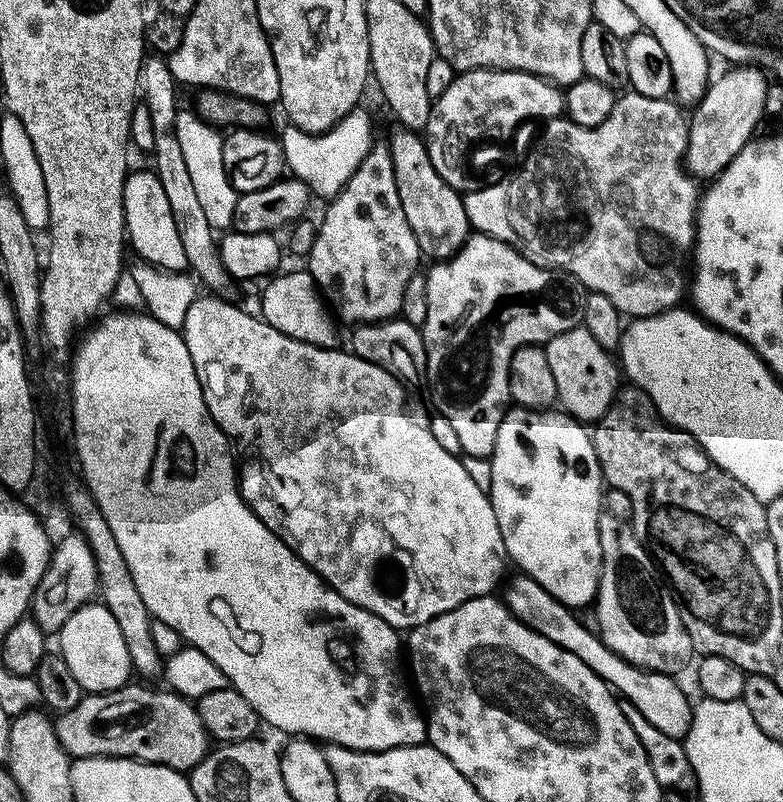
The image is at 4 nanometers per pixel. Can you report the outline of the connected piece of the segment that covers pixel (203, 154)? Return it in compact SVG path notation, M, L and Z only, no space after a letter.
M177 111L176 133L178 134L178 142L182 145L182 154L186 158L187 168L190 170L190 179L194 181L194 191L198 193L198 203L202 206L206 219L214 230L221 230L220 228L228 230L232 228L232 219L234 218L234 208L238 193L234 186L231 185L230 178L227 176L226 168L222 162L224 136L221 133L216 133L215 130L217 129L208 120L204 119L198 111Z

